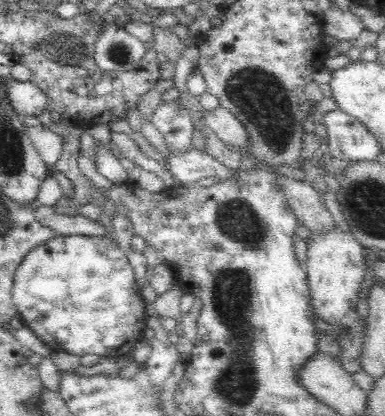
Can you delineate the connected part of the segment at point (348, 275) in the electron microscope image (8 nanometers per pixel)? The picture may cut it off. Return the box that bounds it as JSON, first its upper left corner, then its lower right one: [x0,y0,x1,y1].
[305,221,365,374]

